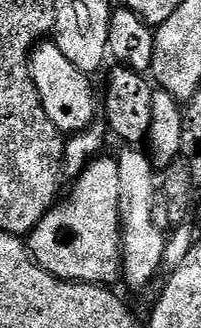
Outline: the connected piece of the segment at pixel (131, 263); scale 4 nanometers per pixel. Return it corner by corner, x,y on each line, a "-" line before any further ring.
122,150
126,152
117,153
118,170
120,172
120,198
118,202
119,220
122,223
122,260
120,267
120,276
124,281
127,280
134,288
142,288
154,275
161,269
164,264
166,255
167,237
163,229
152,226
152,202
156,196
156,180
154,182
150,175
156,172
153,164
150,163
149,157
140,150

